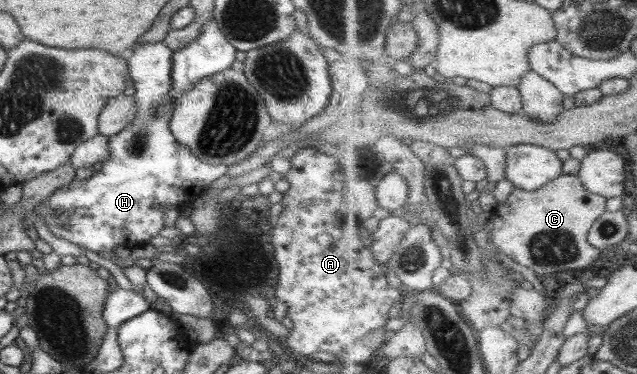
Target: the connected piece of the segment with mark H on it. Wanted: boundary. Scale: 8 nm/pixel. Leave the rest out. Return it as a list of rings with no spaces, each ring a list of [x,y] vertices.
[[[164,42],[140,44],[125,55],[127,72],[134,82],[133,99],[136,102],[136,118],[131,123],[107,139],[108,156],[104,158],[98,172],[86,180],[74,179],[70,184],[57,188],[46,200],[39,202],[32,210],[38,214],[46,228],[56,237],[63,238],[88,250],[112,252],[112,247],[120,246],[131,249],[156,236],[163,226],[163,208],[176,210],[190,206],[202,193],[207,192],[211,182],[226,174],[226,165],[208,165],[198,160],[184,145],[174,140],[168,121],[174,105],[170,101],[170,68],[172,66],[170,51]]]

